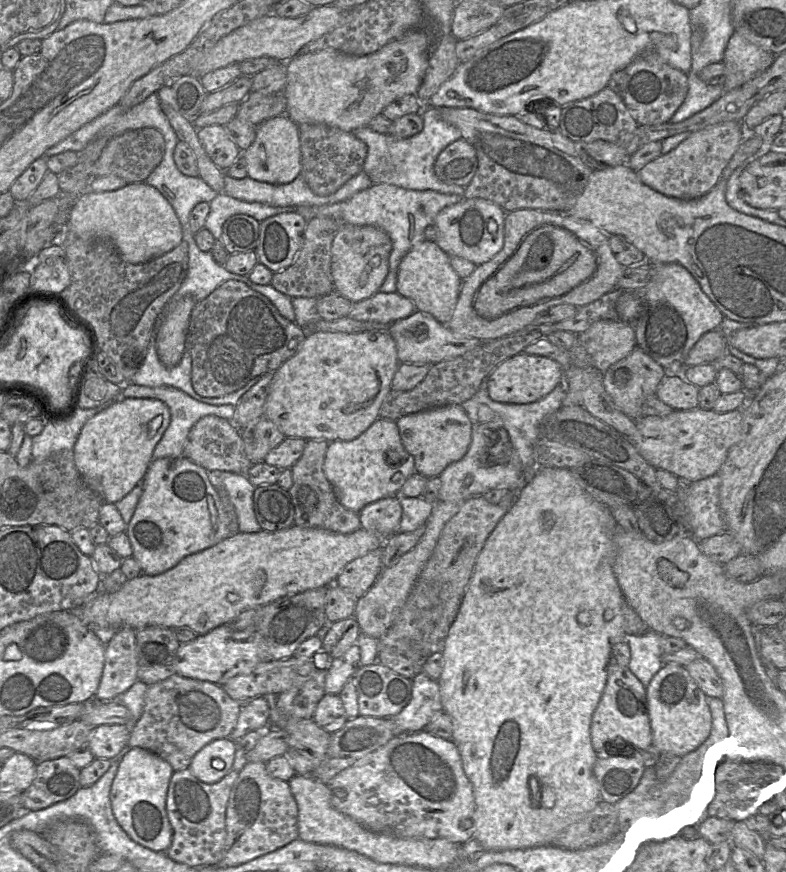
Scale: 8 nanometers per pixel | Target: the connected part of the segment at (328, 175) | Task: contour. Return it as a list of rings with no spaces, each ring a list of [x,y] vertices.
[[[324,124],[298,125],[301,149],[301,177],[319,196],[335,193],[348,180],[363,170],[367,155],[366,144],[353,132],[343,131]]]

